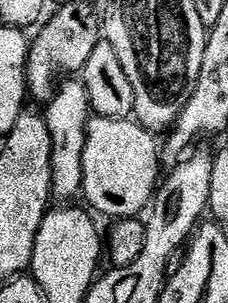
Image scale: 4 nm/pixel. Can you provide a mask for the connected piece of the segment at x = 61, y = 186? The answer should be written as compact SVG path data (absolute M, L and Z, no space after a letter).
M61 81L56 95L46 106L46 117L52 137L52 198L81 197L84 188L82 156L86 152L88 123L93 113L83 81Z

